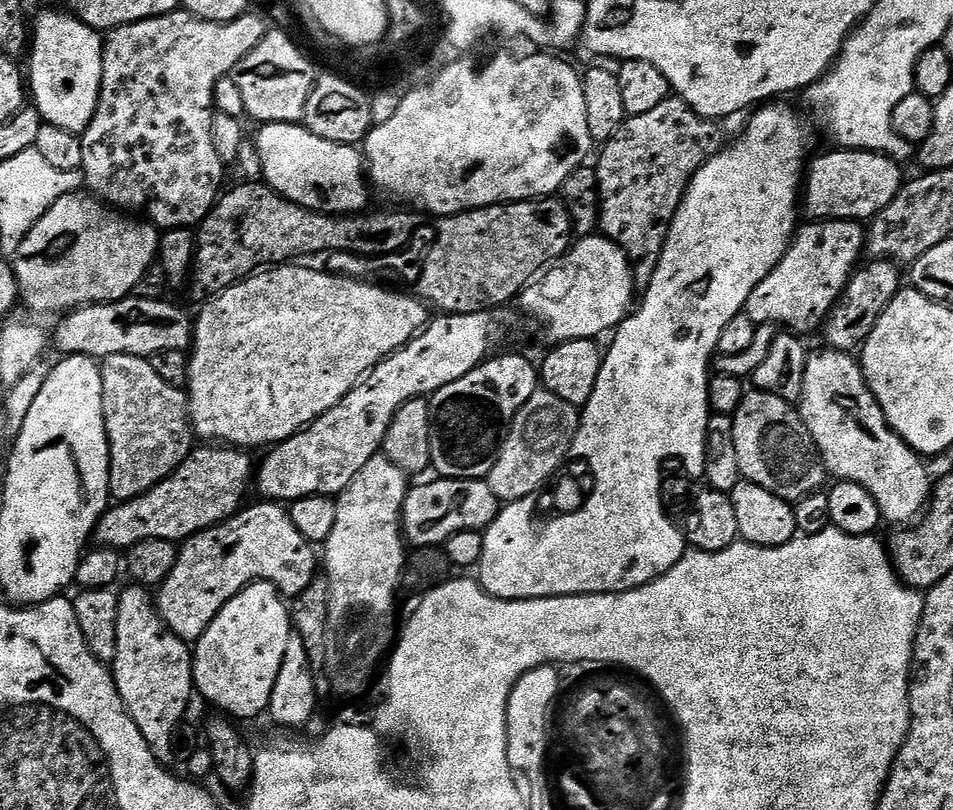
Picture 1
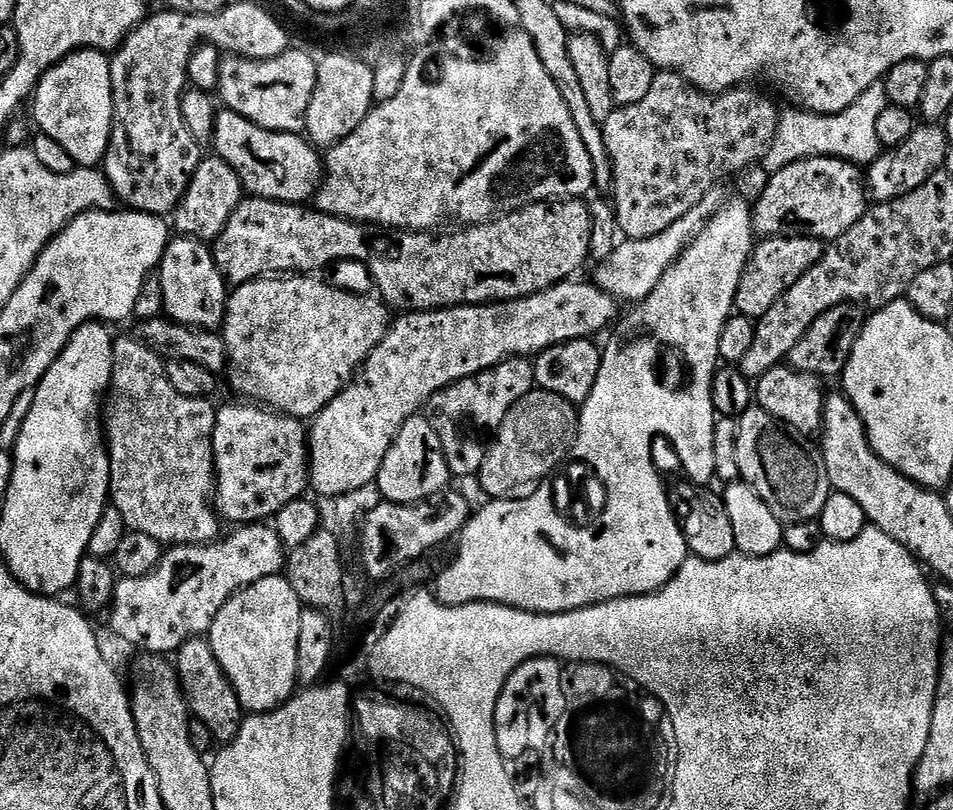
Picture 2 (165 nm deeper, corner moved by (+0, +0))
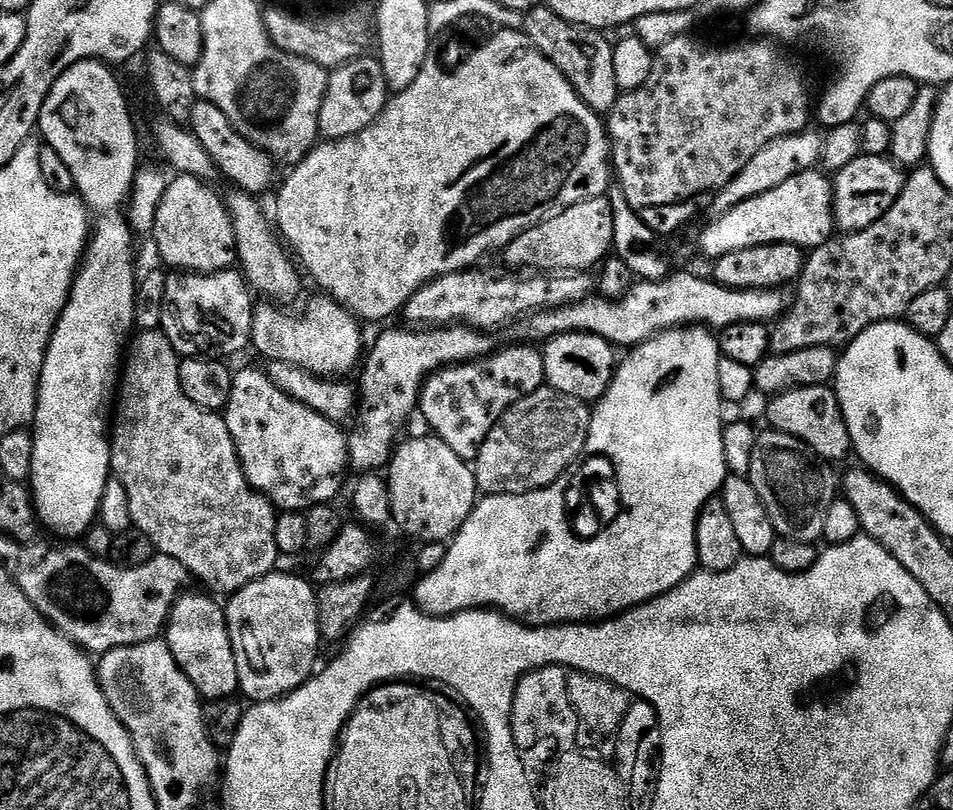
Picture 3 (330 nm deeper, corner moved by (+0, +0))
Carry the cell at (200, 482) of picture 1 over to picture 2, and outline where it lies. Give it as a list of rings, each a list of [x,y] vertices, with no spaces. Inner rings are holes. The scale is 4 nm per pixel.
[[[255,402],[228,404],[216,413],[214,426],[214,458],[216,459],[216,491],[214,507],[232,526],[258,524],[271,521],[282,510],[282,506],[301,499],[310,488],[308,466],[308,432],[305,425],[294,416],[273,412],[267,406]]]

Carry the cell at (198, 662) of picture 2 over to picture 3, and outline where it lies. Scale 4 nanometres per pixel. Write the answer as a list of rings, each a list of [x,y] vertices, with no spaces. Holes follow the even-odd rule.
[[[185,591],[172,603],[162,636],[170,654],[174,654],[174,662],[178,662],[182,674],[190,678],[205,701],[230,700],[240,692],[240,683],[238,662],[234,658],[234,646],[230,642],[228,613],[216,601],[219,599],[200,592]]]

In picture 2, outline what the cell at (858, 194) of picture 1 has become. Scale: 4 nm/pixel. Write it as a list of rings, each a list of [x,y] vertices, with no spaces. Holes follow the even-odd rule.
[[[811,156],[808,160],[799,160],[790,166],[786,166],[782,170],[771,173],[767,179],[768,185],[761,190],[760,197],[754,200],[754,228],[755,231],[764,238],[774,236],[813,236],[816,240],[831,242],[842,238],[842,234],[846,234],[846,230],[850,230],[850,226],[854,226],[854,222],[858,222],[870,207],[870,193],[866,187],[865,173],[861,171],[857,165],[851,164],[848,160],[839,160],[833,156]]]

